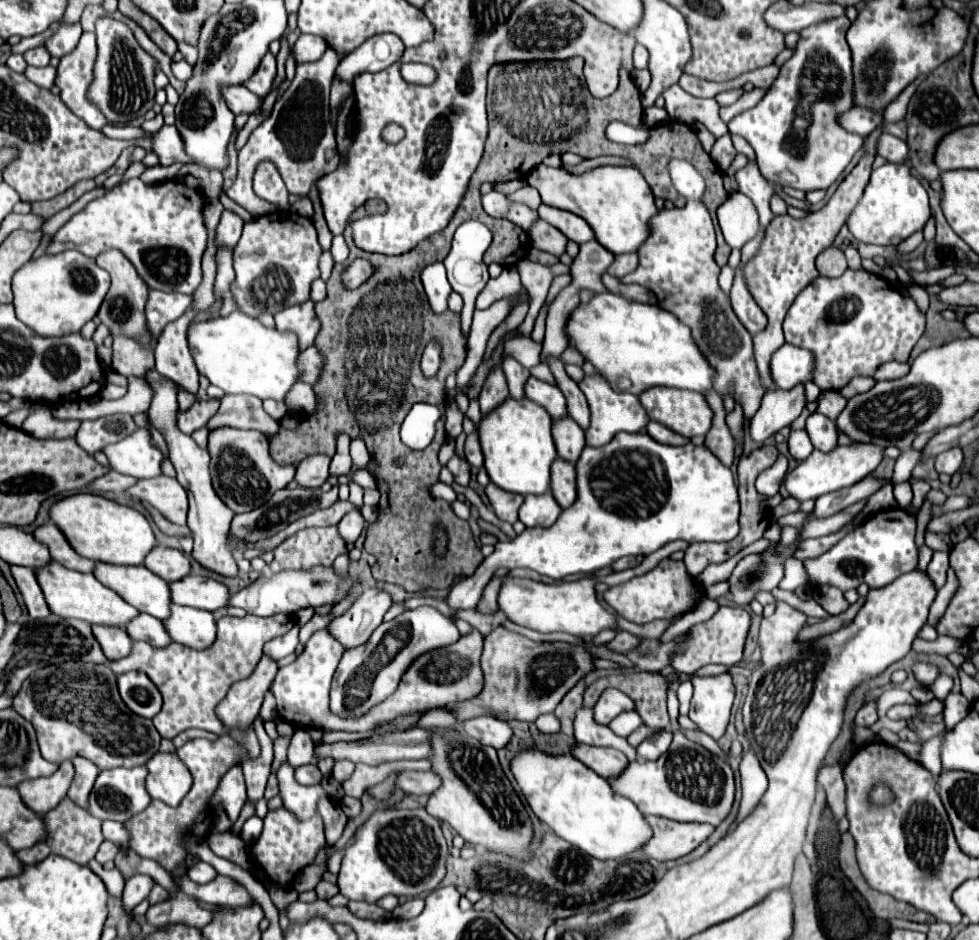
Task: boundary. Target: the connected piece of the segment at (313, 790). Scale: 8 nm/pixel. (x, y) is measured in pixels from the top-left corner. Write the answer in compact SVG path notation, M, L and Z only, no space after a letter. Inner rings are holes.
M286 762L278 770L278 788L280 788L280 798L284 802L284 808L292 812L296 820L312 818L318 812L318 800L330 798L320 784L300 786L294 780L294 774L290 772L290 766Z

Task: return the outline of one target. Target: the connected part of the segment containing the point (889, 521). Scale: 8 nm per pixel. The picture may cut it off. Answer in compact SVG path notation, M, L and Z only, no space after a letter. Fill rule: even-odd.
M890 508L876 512L866 522L850 530L840 542L836 542L828 552L818 558L804 560L808 574L808 586L836 586L842 592L858 588L866 582L872 588L882 588L894 582L898 576L910 572L918 564L918 550L914 544L916 516L904 508Z

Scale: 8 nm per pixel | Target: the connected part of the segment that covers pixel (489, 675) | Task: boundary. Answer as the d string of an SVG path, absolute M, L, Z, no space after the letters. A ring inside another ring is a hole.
M504 626L494 628L484 638L480 666L484 672L484 686L480 694L476 698L444 706L456 716L458 724L476 716L494 716L506 722L534 722L538 716L554 712L564 694L594 668L592 656L582 646L570 646L564 642L534 642L522 634L510 632Z

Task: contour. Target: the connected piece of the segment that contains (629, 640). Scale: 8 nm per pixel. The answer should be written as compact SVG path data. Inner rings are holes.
M620 632L620 634L616 634L616 638L608 644L612 650L618 650L618 652L626 652L626 650L630 650L630 648L636 648L640 644L640 640L636 638L636 636L632 636L630 632Z

